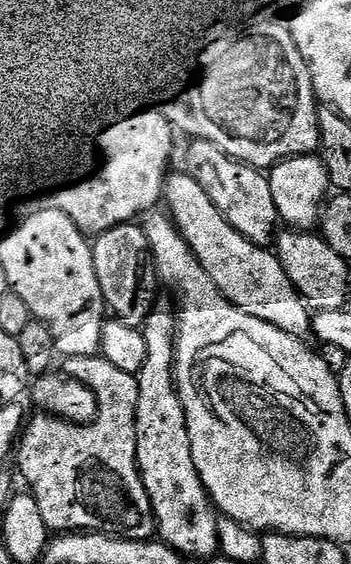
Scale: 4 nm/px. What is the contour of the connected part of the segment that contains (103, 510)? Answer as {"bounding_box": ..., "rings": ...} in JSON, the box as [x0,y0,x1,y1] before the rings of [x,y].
{"bounding_box":[18,353,157,539],"rings":[[[97,353],[94,355],[69,355],[63,360],[63,374],[82,381],[96,395],[98,401],[98,413],[93,423],[78,424],[70,423],[66,419],[58,419],[55,415],[36,413],[36,416],[27,420],[22,434],[18,440],[18,455],[20,451],[20,475],[28,482],[27,490],[38,501],[38,513],[42,513],[42,521],[46,521],[49,532],[71,533],[74,531],[99,531],[101,535],[116,535],[119,539],[151,539],[157,534],[156,514],[150,503],[150,493],[146,493],[146,485],[140,476],[140,466],[136,460],[136,414],[138,413],[138,381],[135,375],[126,373],[116,366],[110,365],[104,356]]]}

